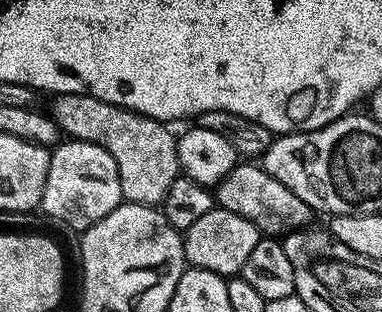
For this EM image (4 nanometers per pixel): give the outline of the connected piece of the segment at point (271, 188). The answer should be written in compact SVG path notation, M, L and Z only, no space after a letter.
M235 165L215 187L214 198L223 209L238 216L246 216L268 236L280 236L301 227L308 219L308 202L294 196L286 184L265 172L263 165Z

